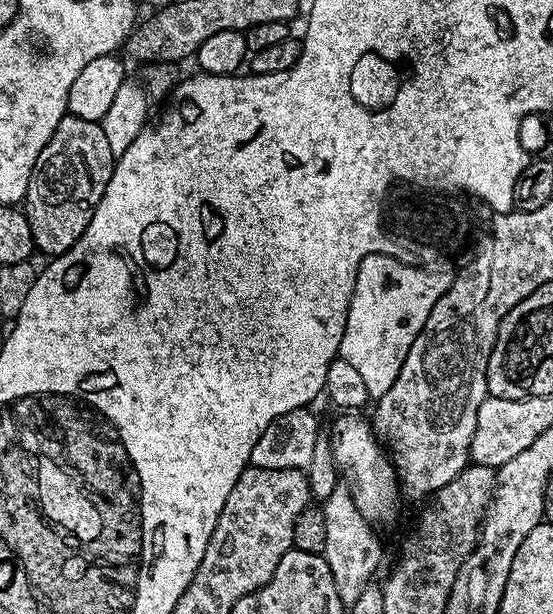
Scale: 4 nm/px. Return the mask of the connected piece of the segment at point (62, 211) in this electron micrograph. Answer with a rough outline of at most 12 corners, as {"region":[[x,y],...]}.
{"region":[[60,120],[22,202],[45,258],[82,239],[110,183],[101,122]]}

